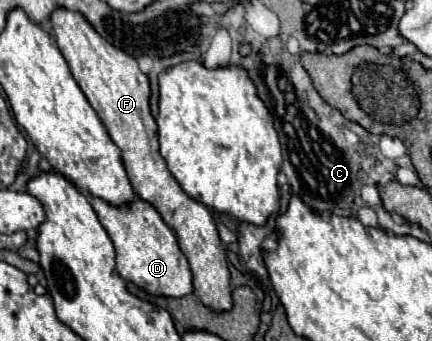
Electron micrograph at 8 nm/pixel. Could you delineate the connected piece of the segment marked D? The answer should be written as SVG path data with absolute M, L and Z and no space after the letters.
M91 197L91 207L95 209L101 225L107 229L115 245L117 271L123 279L133 281L135 285L153 295L183 297L193 291L189 263L181 253L173 231L163 223L161 215L151 203L143 199L133 199L125 205L115 207L101 197Z

